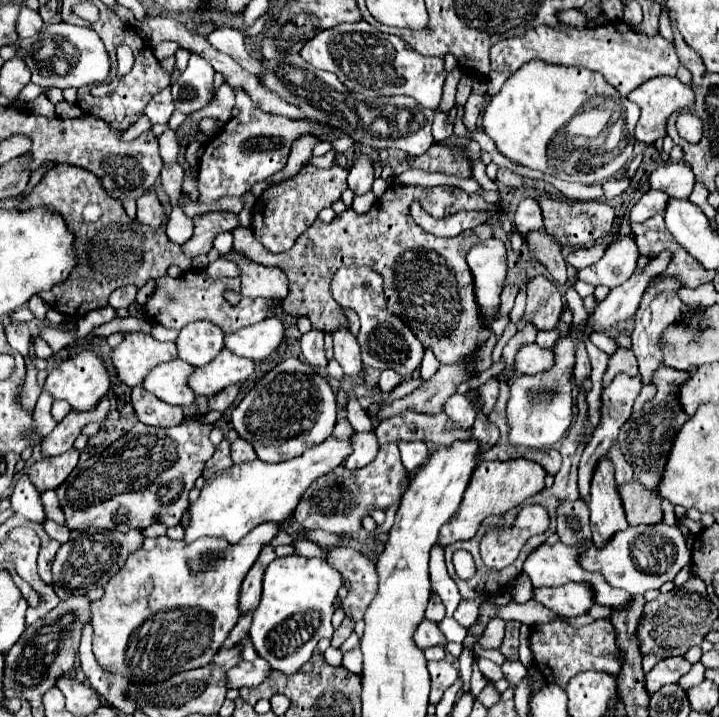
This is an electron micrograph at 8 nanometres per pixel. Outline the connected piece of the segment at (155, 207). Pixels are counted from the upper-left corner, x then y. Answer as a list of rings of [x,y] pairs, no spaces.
[[[150,190],[148,194],[140,196],[138,204],[138,220],[146,226],[152,226],[154,230],[162,228],[168,224],[168,214],[164,212],[162,202],[158,200],[158,194],[154,190]]]

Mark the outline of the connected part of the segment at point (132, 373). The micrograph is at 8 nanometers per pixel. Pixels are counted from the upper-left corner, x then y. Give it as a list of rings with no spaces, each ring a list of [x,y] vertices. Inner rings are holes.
[[[144,332],[126,334],[124,342],[112,352],[112,364],[118,378],[130,388],[140,386],[152,368],[174,358],[178,358],[174,342],[160,342]]]

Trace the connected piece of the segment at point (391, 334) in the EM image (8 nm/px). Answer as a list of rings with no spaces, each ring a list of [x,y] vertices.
[[[366,266],[338,268],[338,272],[332,278],[332,296],[340,306],[356,310],[356,314],[360,318],[360,332],[356,338],[358,338],[358,344],[362,348],[364,380],[370,388],[378,382],[380,372],[386,368],[398,370],[402,376],[410,376],[420,366],[422,356],[424,356],[424,348],[416,340],[412,330],[398,316],[392,316],[384,308],[382,278],[378,272],[374,272]]]

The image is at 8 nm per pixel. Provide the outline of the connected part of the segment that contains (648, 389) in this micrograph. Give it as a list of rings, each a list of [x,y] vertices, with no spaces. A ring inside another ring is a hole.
[[[650,384],[648,386],[643,386],[638,397],[636,398],[633,411],[639,411],[644,406],[645,402],[651,400],[656,394],[656,387],[654,384]]]

